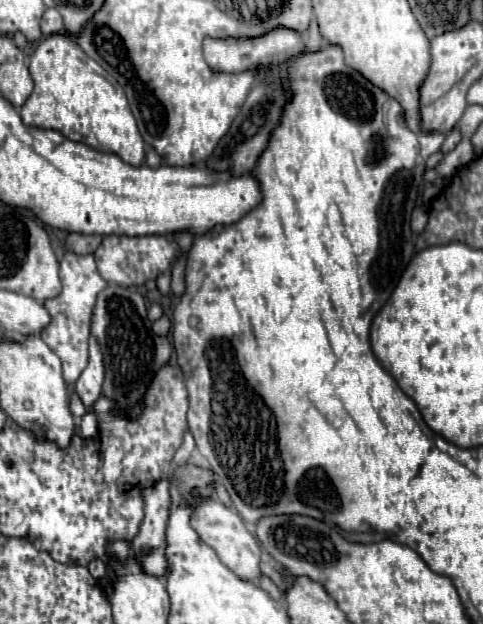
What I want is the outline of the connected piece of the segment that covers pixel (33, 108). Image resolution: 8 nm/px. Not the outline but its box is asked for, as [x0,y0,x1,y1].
[19,35,145,165]

